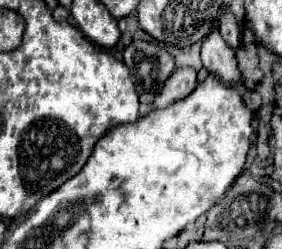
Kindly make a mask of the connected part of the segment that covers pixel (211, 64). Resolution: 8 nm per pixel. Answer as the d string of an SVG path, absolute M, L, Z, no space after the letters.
M212 28L202 42L202 64L222 82L238 82L242 78L234 48L220 36L220 30L216 28Z

